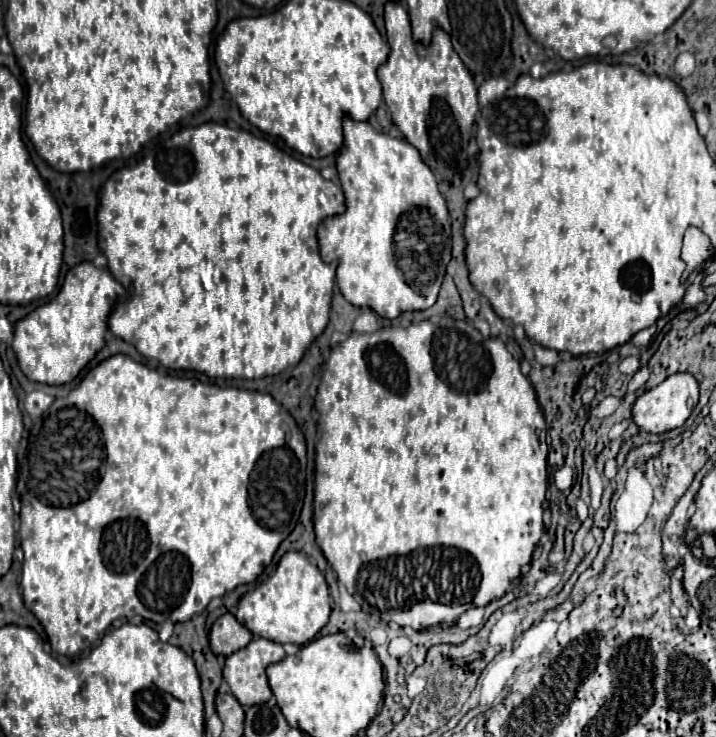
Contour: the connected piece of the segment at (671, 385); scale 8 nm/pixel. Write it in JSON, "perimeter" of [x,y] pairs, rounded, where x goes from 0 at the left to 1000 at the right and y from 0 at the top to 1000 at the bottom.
{"perimeter":[[[941,506],[919,525],[897,533],[883,555],[883,571],[905,588],[927,588],[953,579],[975,547],[975,517],[966,506]]]}

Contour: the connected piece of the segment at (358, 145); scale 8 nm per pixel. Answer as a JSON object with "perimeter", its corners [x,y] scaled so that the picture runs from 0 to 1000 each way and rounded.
{"perimeter":[[[480,161],[480,197],[483,199],[472,208],[469,229],[483,265],[483,286],[453,297],[444,308],[447,346],[453,357],[469,360],[472,392],[494,417],[520,419],[536,433],[553,433],[567,422],[601,419],[617,389],[617,341],[628,324],[623,273],[612,259],[601,227],[570,191],[547,189],[545,183],[525,178],[517,167]]]}

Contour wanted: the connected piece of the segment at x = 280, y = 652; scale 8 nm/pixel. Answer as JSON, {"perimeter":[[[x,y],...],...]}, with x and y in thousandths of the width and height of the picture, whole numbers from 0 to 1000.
{"perimeter":[[[358,864],[352,867],[341,881],[324,886],[321,891],[316,891],[316,902],[313,902],[313,921],[321,929],[324,943],[335,951],[338,959],[352,959],[352,957],[363,957],[372,954],[380,946],[377,929],[374,929],[374,919],[372,919],[372,905],[377,900],[388,900],[399,891],[397,878],[391,872],[380,872],[374,867]]]}

